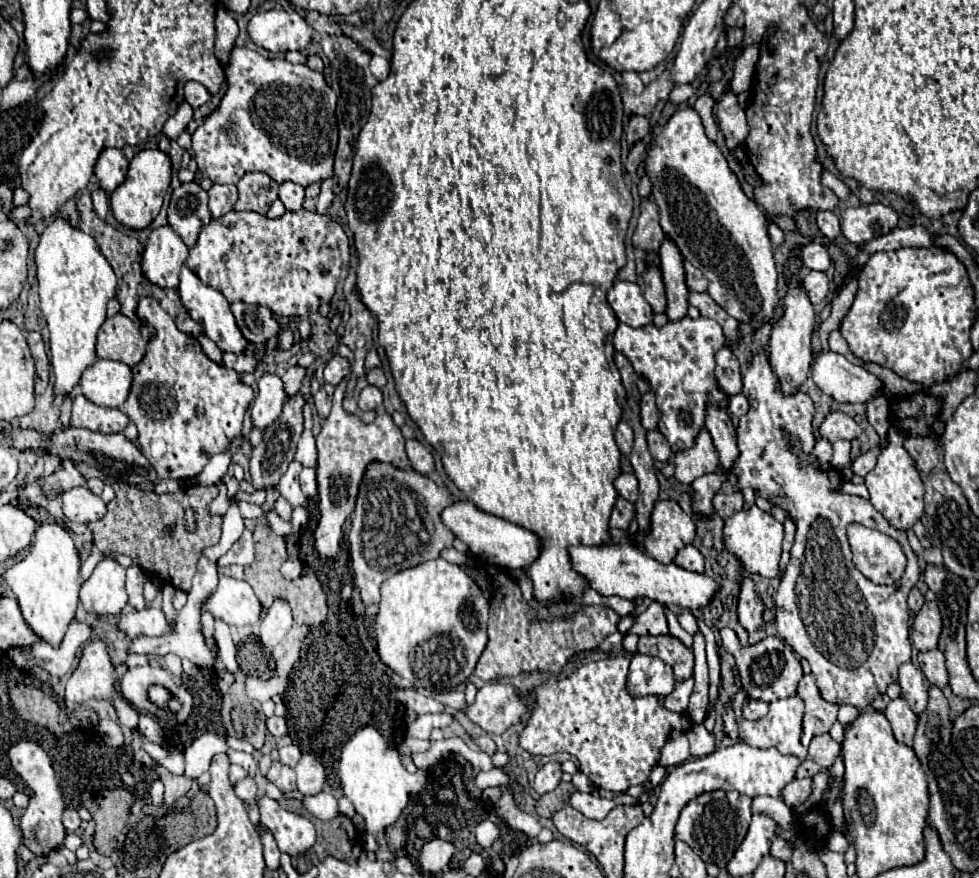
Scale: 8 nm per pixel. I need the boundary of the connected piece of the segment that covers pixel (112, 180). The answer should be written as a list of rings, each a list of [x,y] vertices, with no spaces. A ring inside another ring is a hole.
[[[106,149],[100,153],[96,163],[96,177],[100,181],[100,187],[108,193],[112,193],[118,185],[122,185],[128,171],[128,161],[120,149]]]

